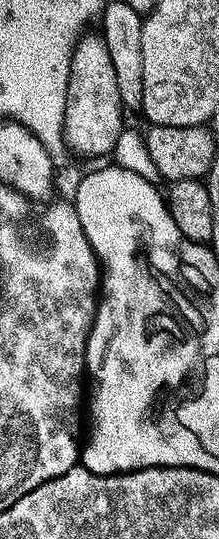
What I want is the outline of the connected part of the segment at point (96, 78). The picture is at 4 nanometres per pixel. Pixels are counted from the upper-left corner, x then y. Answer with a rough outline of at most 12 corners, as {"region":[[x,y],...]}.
{"region":[[102,34],[75,44],[63,110],[68,152],[110,156],[125,128]]}

